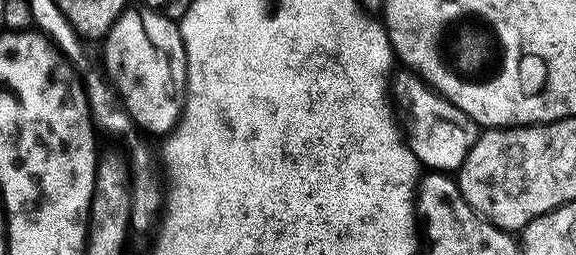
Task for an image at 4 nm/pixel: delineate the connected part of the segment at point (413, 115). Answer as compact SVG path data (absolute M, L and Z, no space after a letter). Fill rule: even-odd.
M397 72L394 81L400 84L400 89L404 92L404 117L408 120L406 125L406 140L408 146L414 151L414 155L420 160L421 166L427 167L432 171L456 171L459 170L461 163L470 155L470 147L480 138L482 129L477 125L470 115L466 115L454 103L450 103L445 97L428 88L419 77L409 75L407 72Z

